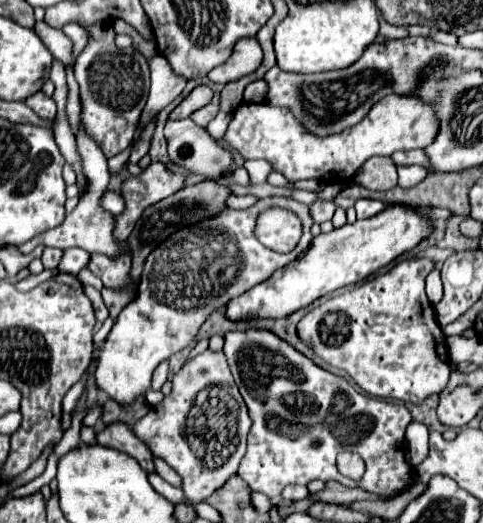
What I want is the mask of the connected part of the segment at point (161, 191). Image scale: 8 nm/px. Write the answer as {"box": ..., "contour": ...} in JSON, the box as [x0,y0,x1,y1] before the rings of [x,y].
{"box":[115,161,183,239],"contour":[[[153,161],[139,177],[123,181],[123,197],[127,201],[127,209],[123,215],[115,217],[115,235],[119,239],[127,239],[143,211],[157,201],[177,193],[183,181],[183,173],[169,173],[161,161]]]}

